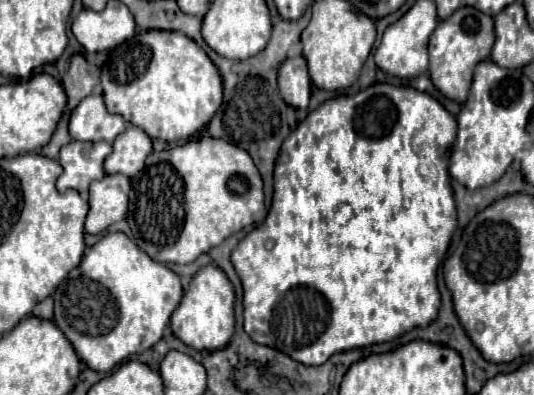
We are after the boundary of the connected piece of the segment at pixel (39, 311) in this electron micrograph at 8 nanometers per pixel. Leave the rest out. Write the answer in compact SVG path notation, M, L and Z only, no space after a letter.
M46 297L44 301L40 301L36 307L34 307L34 315L36 317L42 317L42 319L52 319L52 307L54 307L54 301L52 297Z

